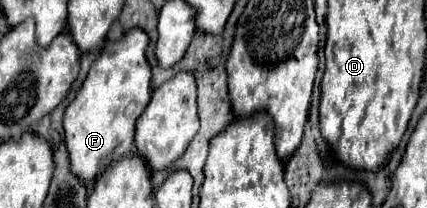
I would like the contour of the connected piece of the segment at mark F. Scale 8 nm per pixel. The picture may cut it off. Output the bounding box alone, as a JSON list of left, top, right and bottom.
[63,29,151,181]

